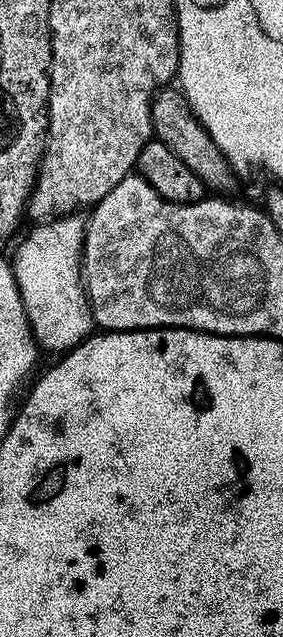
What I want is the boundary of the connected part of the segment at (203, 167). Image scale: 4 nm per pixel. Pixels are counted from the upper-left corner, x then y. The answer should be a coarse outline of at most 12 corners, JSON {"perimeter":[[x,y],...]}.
{"perimeter":[[182,90],[153,95],[155,139],[207,189],[234,193],[239,177]]}

